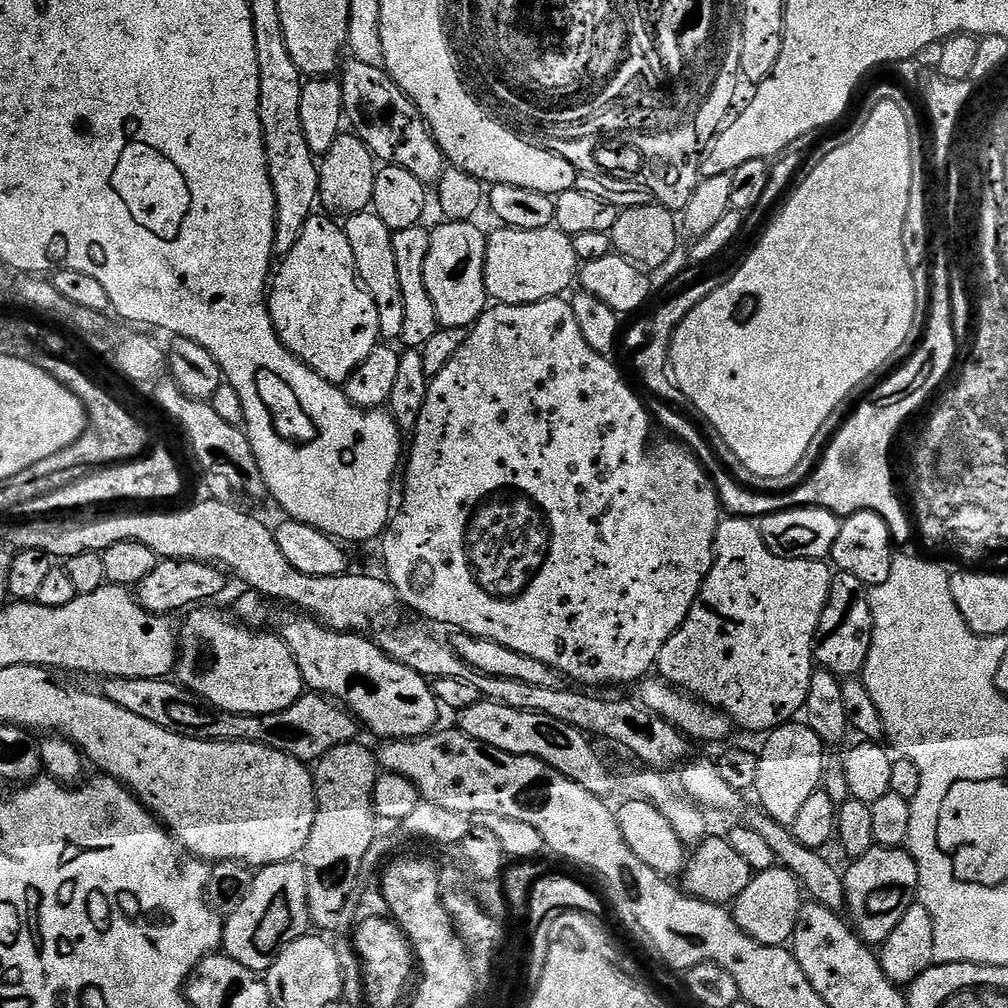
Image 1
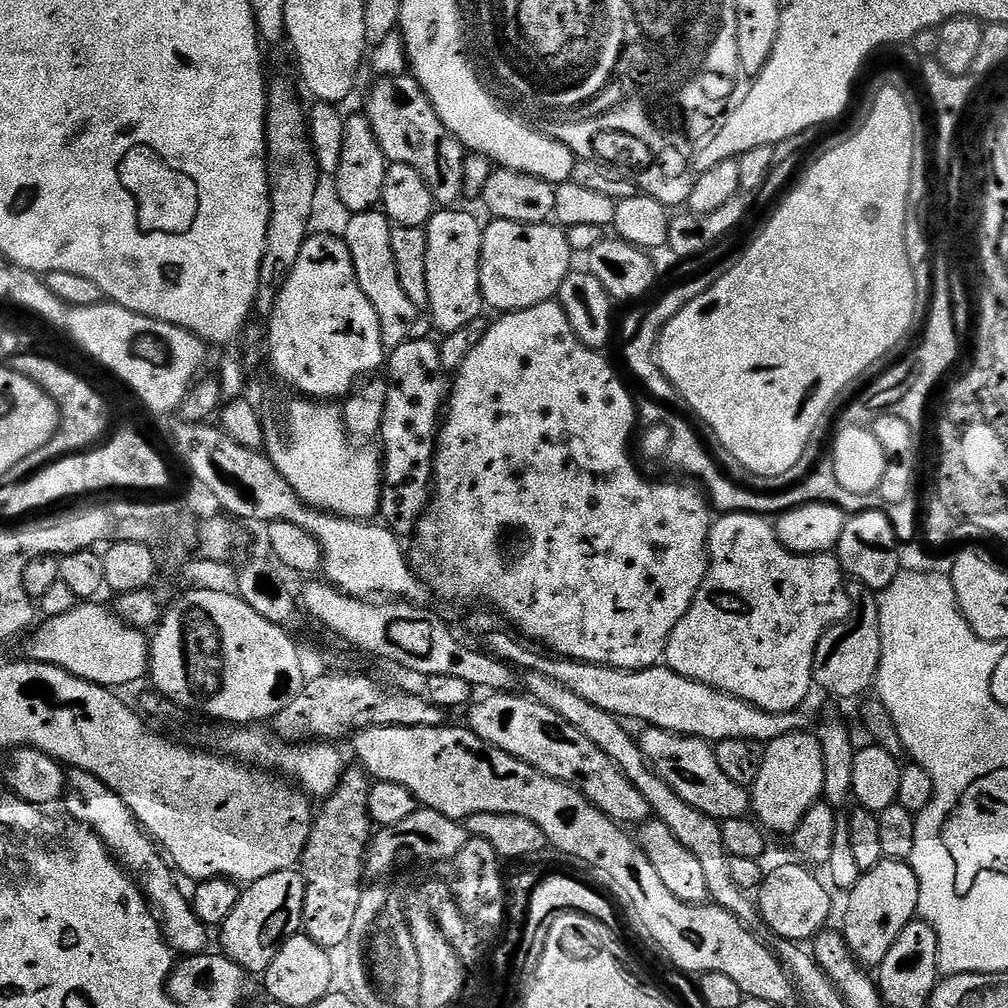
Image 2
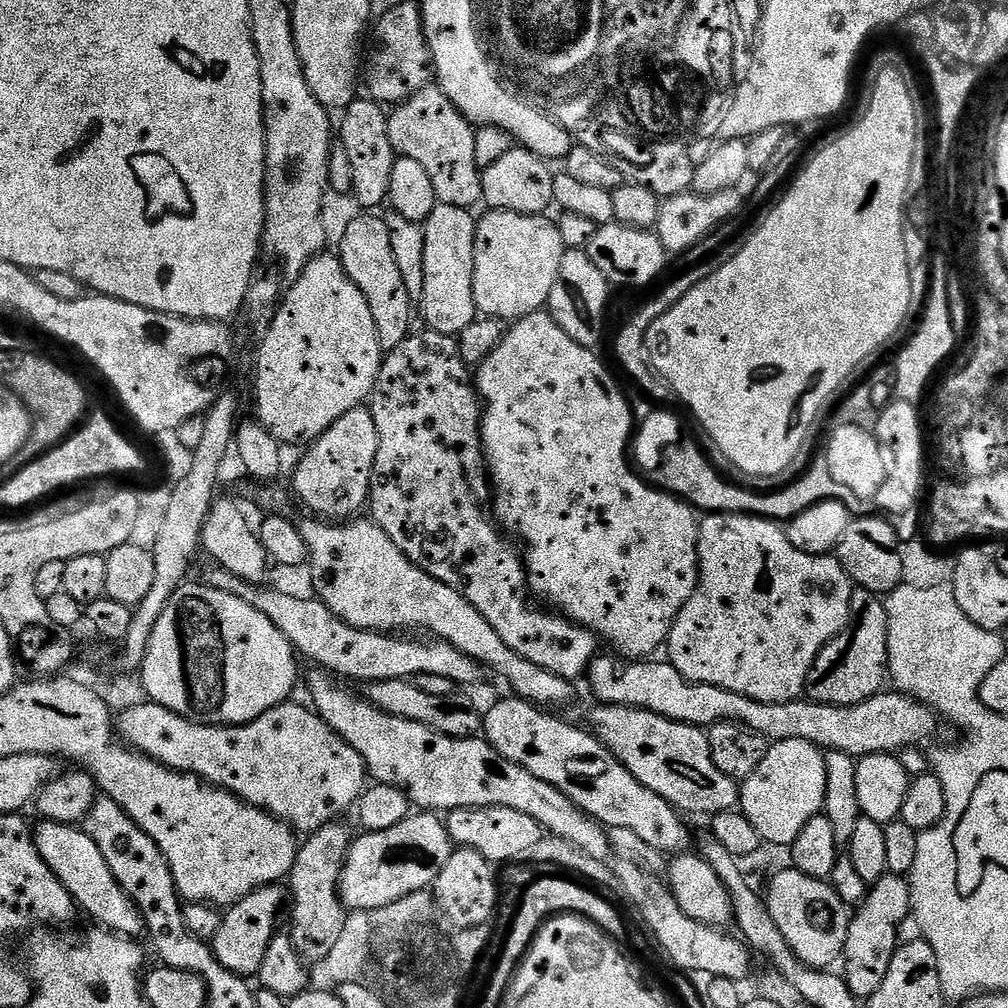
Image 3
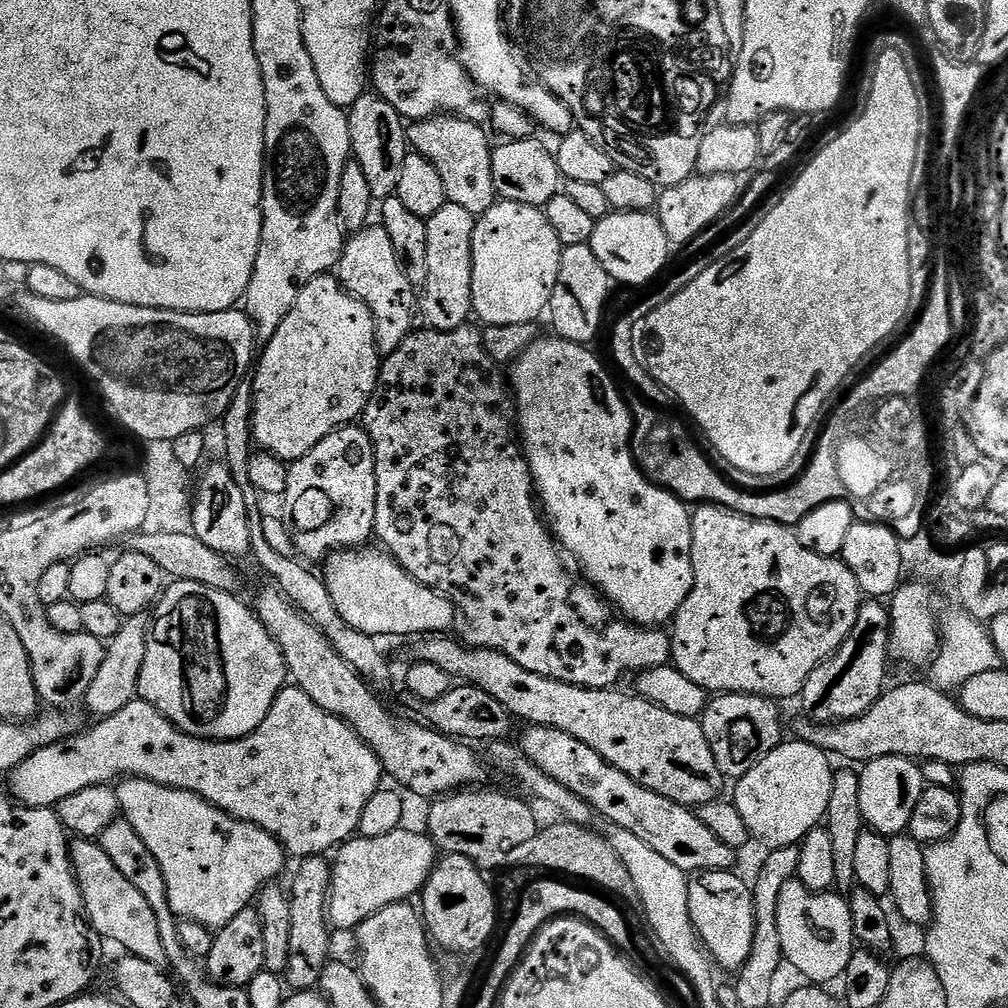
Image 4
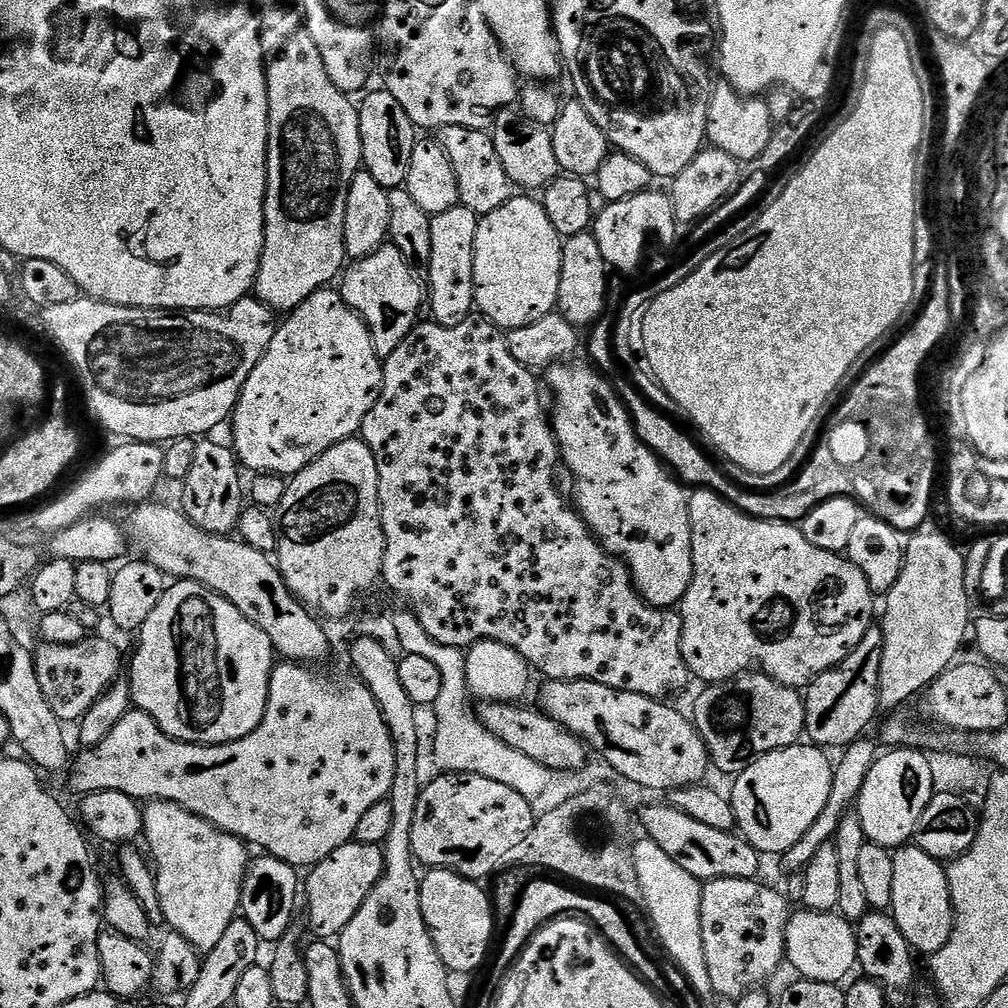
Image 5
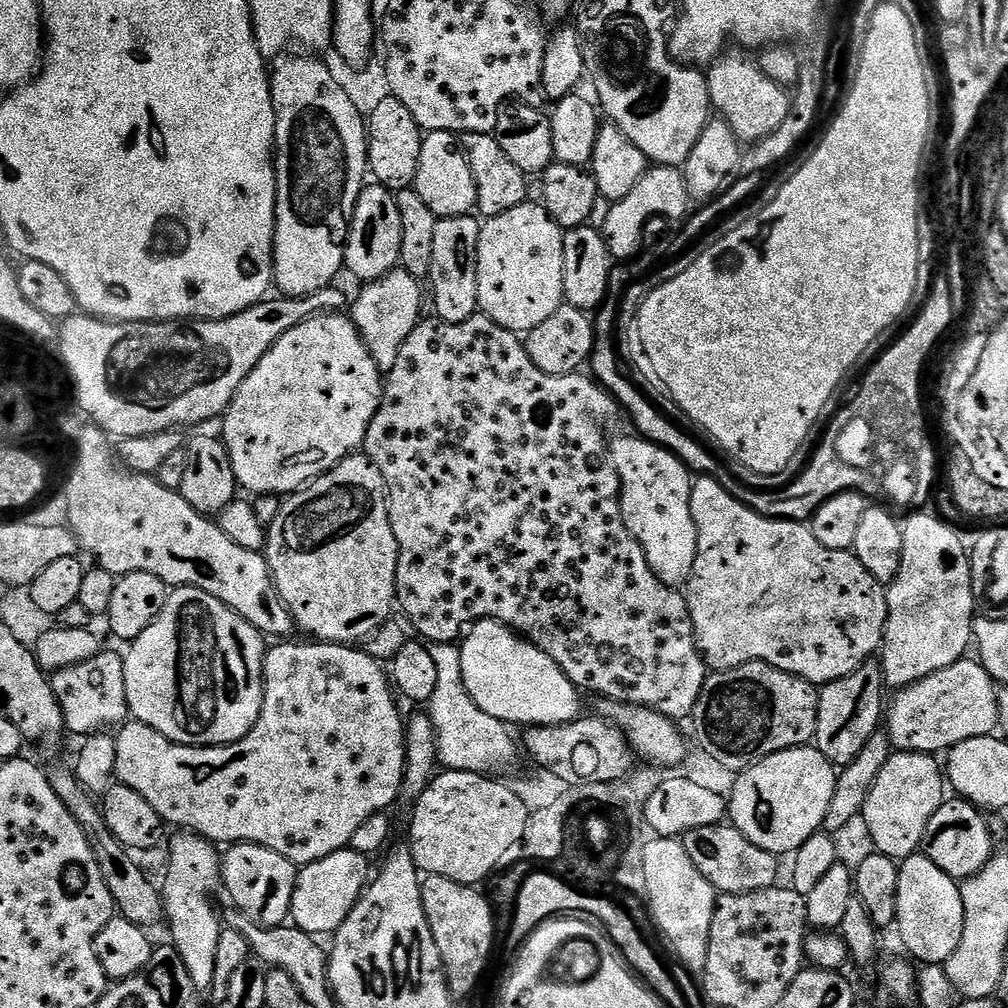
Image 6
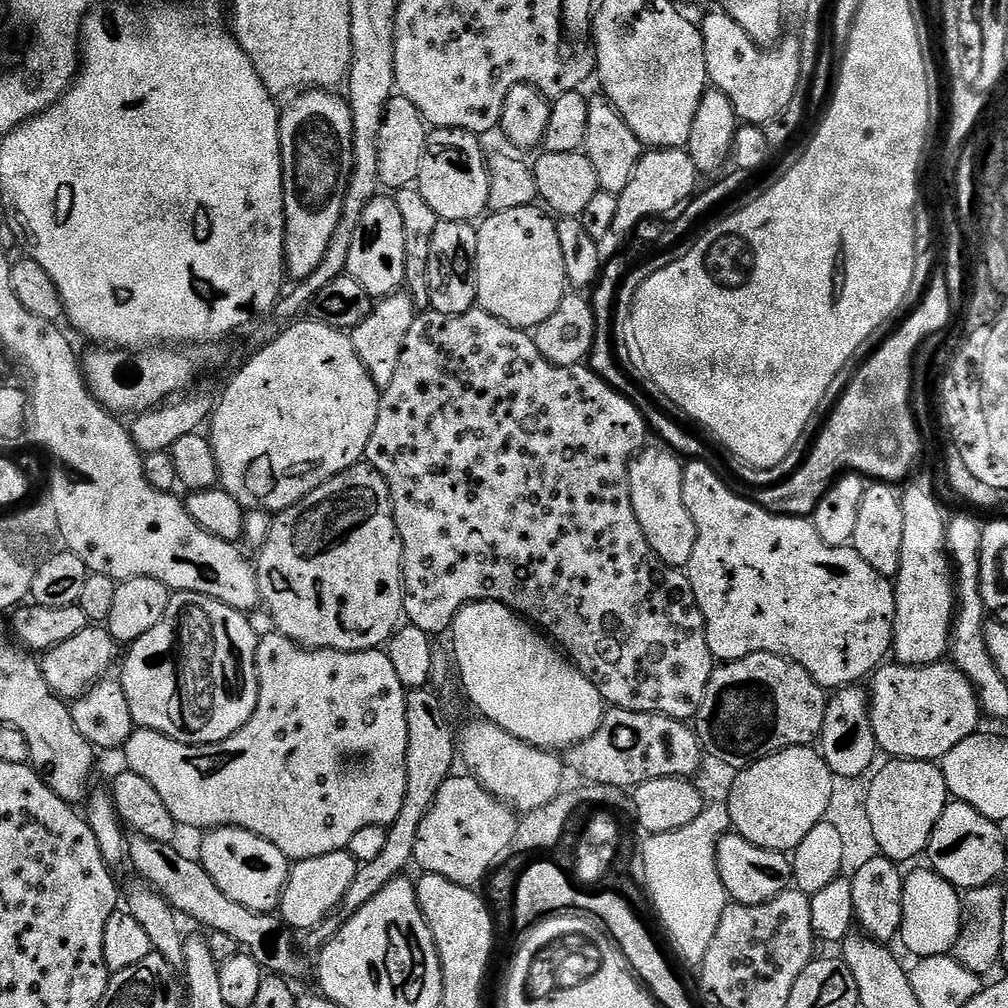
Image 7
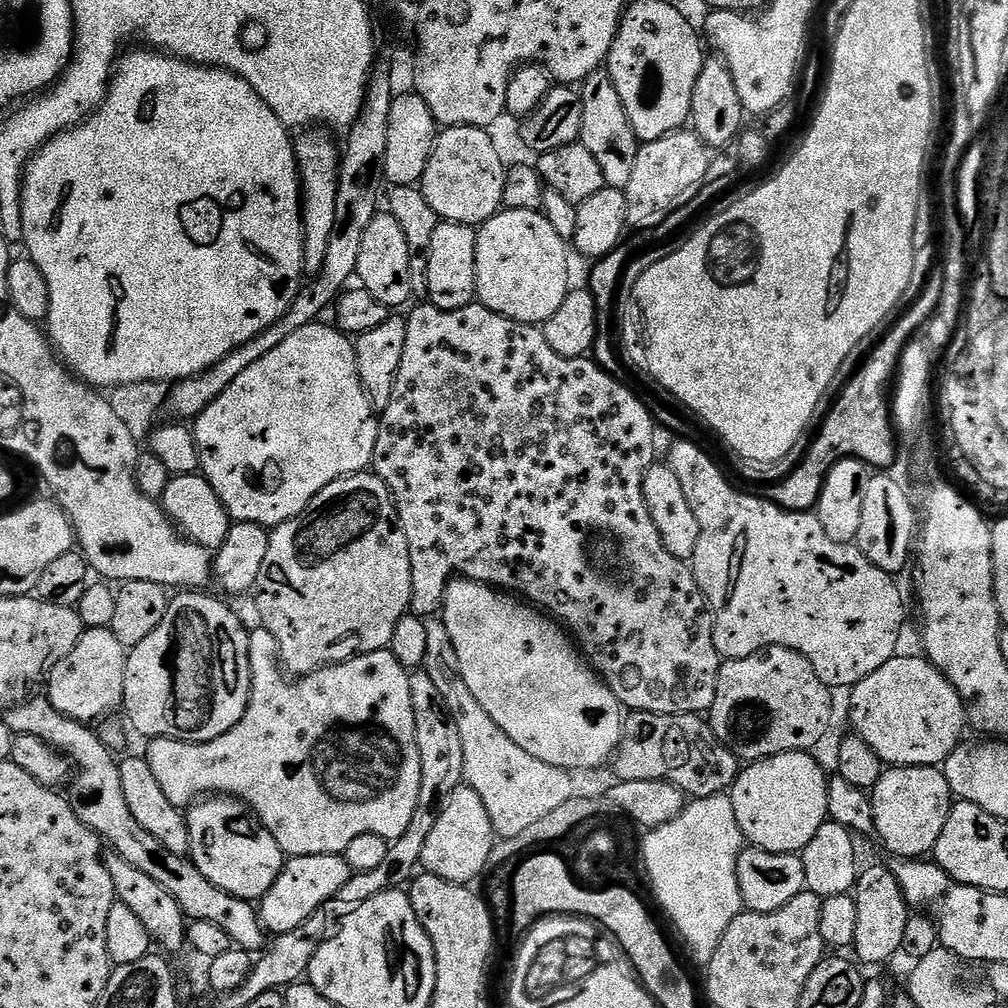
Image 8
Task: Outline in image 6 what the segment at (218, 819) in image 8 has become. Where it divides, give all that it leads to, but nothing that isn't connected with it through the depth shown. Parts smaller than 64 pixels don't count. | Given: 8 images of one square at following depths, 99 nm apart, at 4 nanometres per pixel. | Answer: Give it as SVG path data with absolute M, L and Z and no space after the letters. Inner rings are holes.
M233 844L222 856L222 888L228 891L235 911L263 928L278 928L289 923L296 885L297 865L282 854L257 844Z

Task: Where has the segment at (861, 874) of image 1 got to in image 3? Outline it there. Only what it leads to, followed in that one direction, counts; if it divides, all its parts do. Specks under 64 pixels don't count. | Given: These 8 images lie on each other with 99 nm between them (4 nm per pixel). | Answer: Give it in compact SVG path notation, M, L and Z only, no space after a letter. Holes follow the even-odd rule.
M889 874L871 885L863 904L855 909L849 922L844 953L842 955L842 975L846 986L863 1002L873 996L890 970L890 958L894 958L901 943L900 927L904 919L909 919L912 910L912 889L909 881L900 874Z

